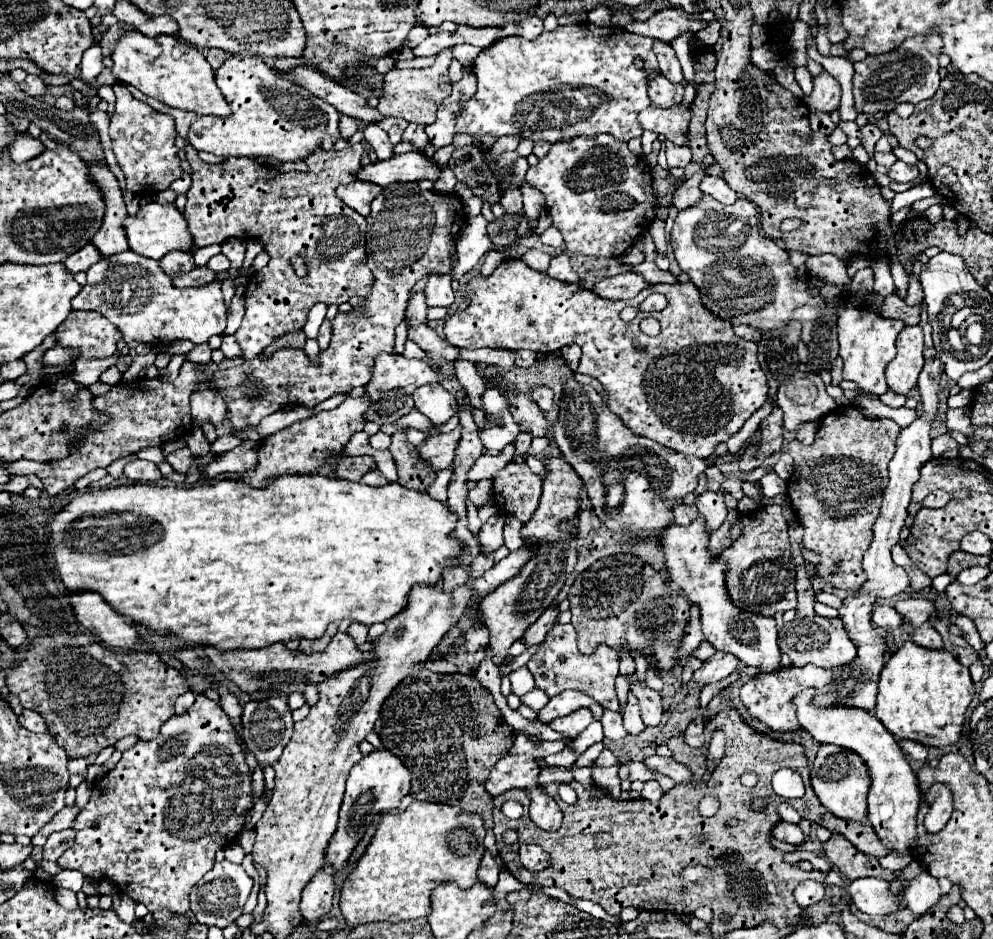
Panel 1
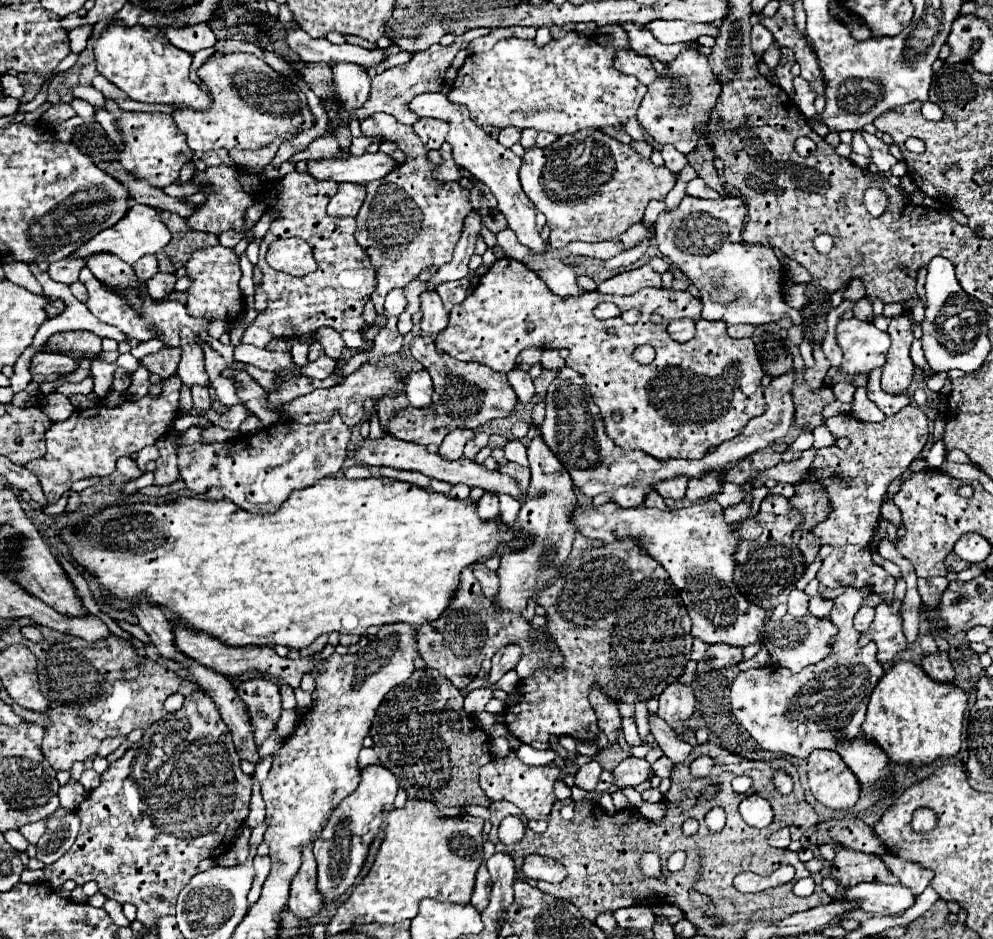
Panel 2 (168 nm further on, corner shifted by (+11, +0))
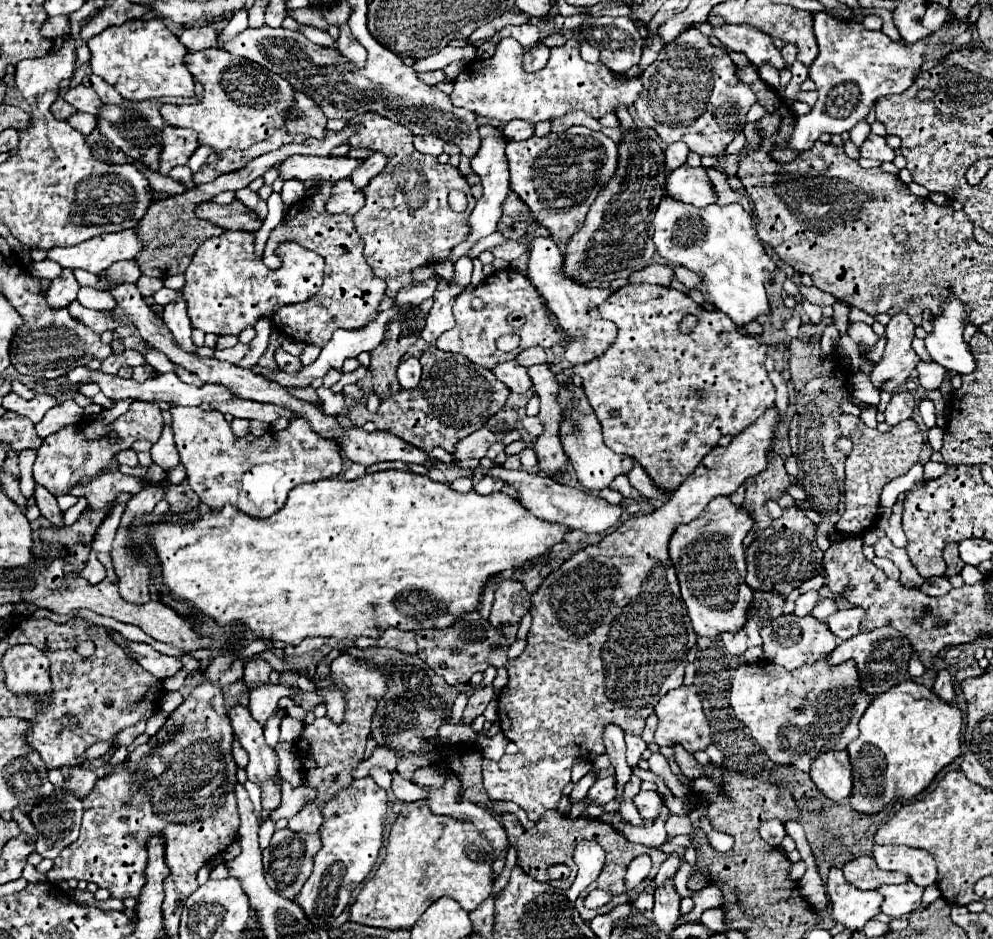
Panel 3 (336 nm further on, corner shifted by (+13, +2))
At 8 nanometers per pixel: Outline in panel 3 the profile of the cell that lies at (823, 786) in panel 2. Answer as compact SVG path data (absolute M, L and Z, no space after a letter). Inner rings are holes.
M846 750L818 754L808 774L818 790L834 802L840 802L852 794L852 764Z

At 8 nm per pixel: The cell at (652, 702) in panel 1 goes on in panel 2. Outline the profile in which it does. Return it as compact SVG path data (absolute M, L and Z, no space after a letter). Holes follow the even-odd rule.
M650 716L650 732L656 736L656 744L660 746L664 756L668 756L674 764L682 764L688 752L692 752L692 746L680 740L678 734L658 716Z

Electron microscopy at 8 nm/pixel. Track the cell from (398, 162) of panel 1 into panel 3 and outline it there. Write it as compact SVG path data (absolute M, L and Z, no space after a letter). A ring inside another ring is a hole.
M292 156L280 164L280 176L284 180L330 180L338 182L340 178L350 178L350 174L364 160L356 160L350 156Z

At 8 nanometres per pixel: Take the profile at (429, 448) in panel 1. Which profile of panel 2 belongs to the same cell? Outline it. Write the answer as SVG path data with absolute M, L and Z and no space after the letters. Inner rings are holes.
M452 430L452 432L444 438L444 442L442 442L438 454L440 454L444 460L460 460L464 446L474 438L474 434L476 434L474 430Z

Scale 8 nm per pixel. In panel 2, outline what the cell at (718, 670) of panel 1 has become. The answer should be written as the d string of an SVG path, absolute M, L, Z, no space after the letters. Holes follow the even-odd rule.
M712 644L708 646L706 658L712 668L722 668L722 666L736 666L742 660L744 648L740 646L730 646L730 644Z

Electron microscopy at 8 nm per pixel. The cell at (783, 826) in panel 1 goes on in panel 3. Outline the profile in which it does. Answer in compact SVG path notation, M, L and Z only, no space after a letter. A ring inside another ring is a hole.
M780 820L762 822L762 826L760 826L760 836L762 836L762 840L766 840L770 846L780 846L780 842L782 842L784 836L786 836L784 824L782 824Z

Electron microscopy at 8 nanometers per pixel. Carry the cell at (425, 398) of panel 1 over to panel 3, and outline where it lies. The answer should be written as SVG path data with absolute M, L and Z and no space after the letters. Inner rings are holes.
M408 358L408 360L400 362L400 366L398 366L398 382L406 390L412 390L414 386L418 386L420 374L422 374L422 368L420 368L418 358Z

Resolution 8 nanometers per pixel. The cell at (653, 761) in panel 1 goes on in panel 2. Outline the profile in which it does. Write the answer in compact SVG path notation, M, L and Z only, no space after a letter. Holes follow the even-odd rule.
M626 758L626 760L622 760L612 770L612 774L614 774L614 786L618 786L620 790L628 788L628 786L636 788L640 782L648 780L650 776L654 776L652 770L650 770L650 764L646 760L640 760L640 758Z

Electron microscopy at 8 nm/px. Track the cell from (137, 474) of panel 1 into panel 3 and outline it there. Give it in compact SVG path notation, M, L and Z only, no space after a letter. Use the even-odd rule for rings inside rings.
M132 448L118 452L116 460L118 460L118 464L124 464L124 466L138 466L138 458L136 458L136 452Z

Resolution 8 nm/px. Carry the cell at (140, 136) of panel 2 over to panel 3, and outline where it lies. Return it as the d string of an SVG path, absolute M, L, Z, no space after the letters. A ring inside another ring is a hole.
M164 126L158 172L162 172L162 176L168 176L168 172L174 166L186 164L196 148L198 148L198 140L196 140L194 130L176 128L176 126Z

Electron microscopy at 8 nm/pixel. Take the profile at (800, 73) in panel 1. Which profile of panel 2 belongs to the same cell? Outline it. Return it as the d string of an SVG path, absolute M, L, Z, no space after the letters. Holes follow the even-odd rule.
M794 78L794 90L796 95L794 97L794 103L799 107L800 112L804 114L807 119L811 119L816 115L816 109L814 106L814 98L816 98L816 92L810 88L810 84L804 80L804 78Z

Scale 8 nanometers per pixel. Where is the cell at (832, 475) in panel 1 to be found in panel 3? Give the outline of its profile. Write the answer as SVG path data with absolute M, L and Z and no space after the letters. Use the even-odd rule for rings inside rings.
M840 414L838 420L842 434L854 442L854 448L846 458L846 512L838 520L836 530L846 536L858 536L876 524L882 488L896 476L906 474L908 468L918 460L920 450L924 448L924 436L918 422L912 418L898 422L890 432L872 430L852 414Z

